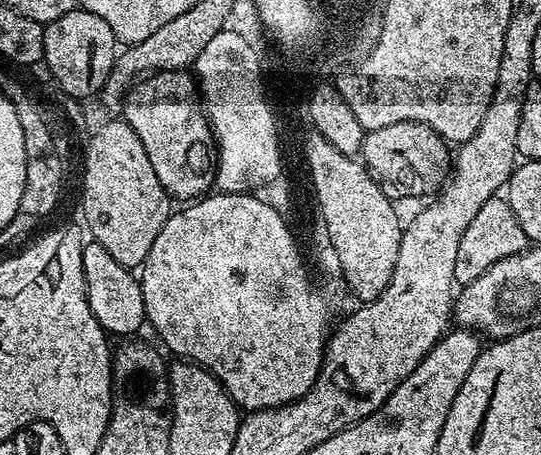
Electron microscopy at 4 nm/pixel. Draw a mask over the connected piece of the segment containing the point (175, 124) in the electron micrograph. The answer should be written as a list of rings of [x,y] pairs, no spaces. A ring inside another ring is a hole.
[[[161,71],[128,90],[122,102],[122,117],[128,126],[142,139],[146,155],[154,166],[162,187],[166,187],[168,196],[173,199],[199,199],[216,184],[216,140],[212,138],[212,128],[208,116],[198,100],[198,85],[193,74],[188,71]]]

